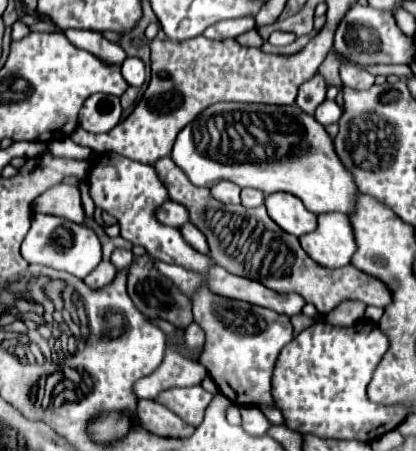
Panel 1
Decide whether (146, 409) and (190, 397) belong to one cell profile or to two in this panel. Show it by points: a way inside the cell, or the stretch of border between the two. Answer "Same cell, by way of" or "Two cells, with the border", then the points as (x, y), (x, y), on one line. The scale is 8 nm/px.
Two cells, with the border (153, 399), (159, 404), (165, 405), (171, 412), (179, 415), (181, 420), (190, 424), (194, 429)

